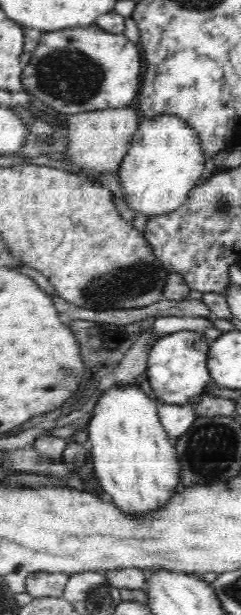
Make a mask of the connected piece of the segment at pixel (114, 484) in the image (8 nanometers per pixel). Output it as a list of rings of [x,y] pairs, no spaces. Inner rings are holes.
[[[113,384],[103,390],[87,425],[87,445],[105,497],[137,522],[163,510],[180,481],[177,452],[160,422],[157,405],[138,385]]]

